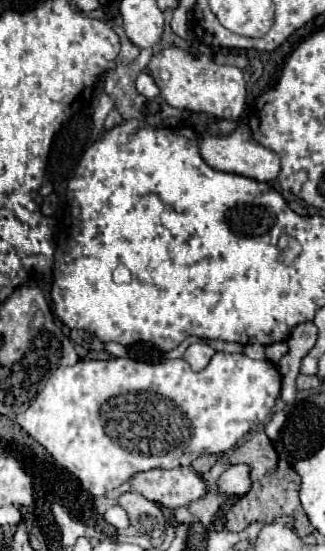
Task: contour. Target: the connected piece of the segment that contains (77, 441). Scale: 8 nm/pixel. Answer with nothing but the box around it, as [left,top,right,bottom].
[16,352,280,498]

